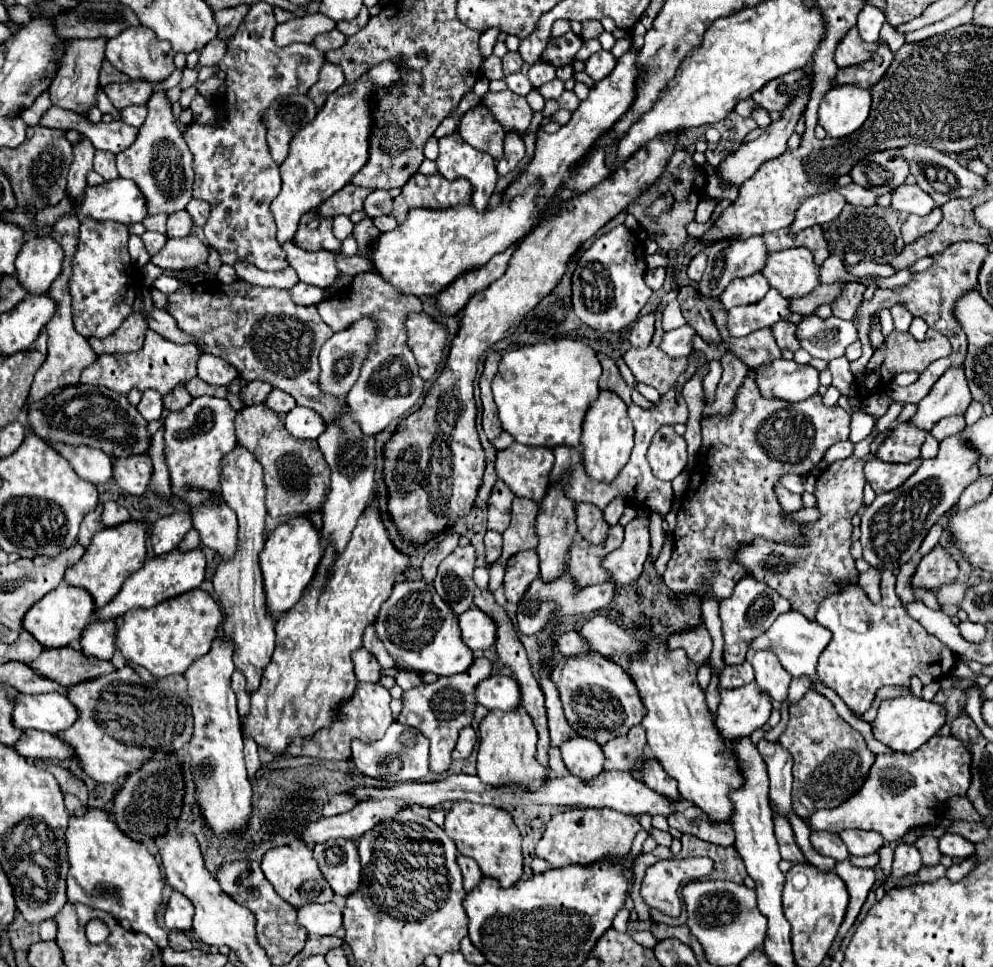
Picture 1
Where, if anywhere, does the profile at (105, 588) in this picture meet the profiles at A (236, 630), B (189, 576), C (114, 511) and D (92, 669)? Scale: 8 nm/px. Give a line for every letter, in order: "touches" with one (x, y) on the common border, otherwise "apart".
A: apart
B: touches (122, 586)
C: touches (117, 525)
D: apart

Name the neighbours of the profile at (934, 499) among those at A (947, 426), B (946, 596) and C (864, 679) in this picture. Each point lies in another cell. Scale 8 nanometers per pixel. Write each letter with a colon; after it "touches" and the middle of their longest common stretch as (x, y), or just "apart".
A: touches (949, 435)
B: apart
C: touches (885, 569)

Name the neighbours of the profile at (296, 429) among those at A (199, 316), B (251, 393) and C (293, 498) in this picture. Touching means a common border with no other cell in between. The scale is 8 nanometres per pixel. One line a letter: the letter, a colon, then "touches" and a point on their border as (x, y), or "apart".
A: touches (313, 410)
B: apart
C: touches (296, 436)

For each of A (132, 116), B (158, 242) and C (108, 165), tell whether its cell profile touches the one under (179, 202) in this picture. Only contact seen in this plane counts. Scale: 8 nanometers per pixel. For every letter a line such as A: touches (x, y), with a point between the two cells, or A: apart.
A: touches (145, 117)
B: apart
C: touches (116, 165)

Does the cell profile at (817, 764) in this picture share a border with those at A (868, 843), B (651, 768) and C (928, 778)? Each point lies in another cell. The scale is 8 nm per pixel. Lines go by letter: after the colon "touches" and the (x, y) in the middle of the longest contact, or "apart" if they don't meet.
A: apart
B: apart
C: touches (851, 795)

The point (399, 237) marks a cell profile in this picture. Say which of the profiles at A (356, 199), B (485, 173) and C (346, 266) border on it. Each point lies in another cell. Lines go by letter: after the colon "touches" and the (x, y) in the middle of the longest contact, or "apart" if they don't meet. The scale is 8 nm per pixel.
A: apart
B: touches (477, 210)
C: touches (370, 261)

